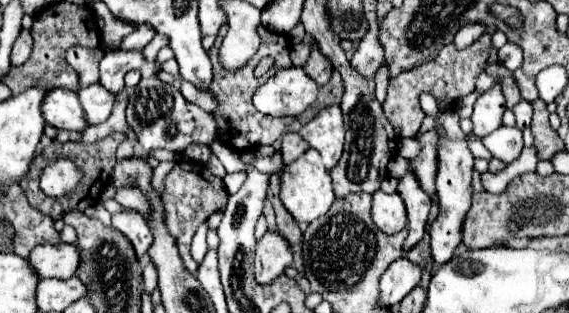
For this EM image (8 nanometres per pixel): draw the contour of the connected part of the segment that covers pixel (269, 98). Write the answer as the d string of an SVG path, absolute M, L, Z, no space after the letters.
M281 68L253 96L259 112L269 116L299 116L317 98L319 86L303 72L303 68Z

